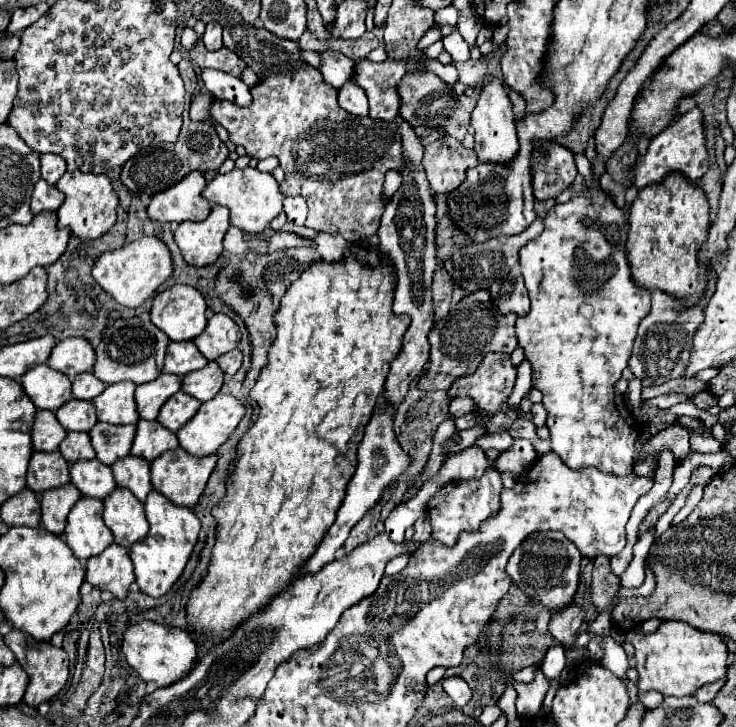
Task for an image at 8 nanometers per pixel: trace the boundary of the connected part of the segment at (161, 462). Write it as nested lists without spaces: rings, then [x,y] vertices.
[[[176,448],[176,450],[170,450],[170,452],[164,452],[162,456],[158,456],[154,462],[152,462],[152,482],[154,482],[154,488],[158,492],[162,492],[172,504],[176,506],[188,506],[192,508],[200,494],[204,492],[206,488],[206,482],[212,474],[216,466],[216,454],[212,456],[204,456],[204,458],[198,458],[198,456],[192,456],[188,454],[184,448]]]

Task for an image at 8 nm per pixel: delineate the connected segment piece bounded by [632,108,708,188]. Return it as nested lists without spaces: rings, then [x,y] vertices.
[[[692,108],[686,114],[682,114],[680,120],[674,122],[674,126],[670,126],[670,130],[664,130],[662,134],[650,140],[646,154],[640,156],[640,160],[634,164],[632,182],[638,188],[644,188],[650,182],[660,182],[668,172],[682,172],[692,182],[696,182],[696,178],[702,178],[706,174],[708,170],[706,162],[708,162],[708,148],[706,148],[704,124],[702,124],[702,110]]]

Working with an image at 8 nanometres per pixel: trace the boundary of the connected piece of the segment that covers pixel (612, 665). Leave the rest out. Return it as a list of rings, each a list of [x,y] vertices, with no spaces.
[[[606,638],[606,656],[604,656],[604,666],[616,674],[624,684],[628,684],[628,656],[624,652],[624,648],[614,640],[614,638]]]

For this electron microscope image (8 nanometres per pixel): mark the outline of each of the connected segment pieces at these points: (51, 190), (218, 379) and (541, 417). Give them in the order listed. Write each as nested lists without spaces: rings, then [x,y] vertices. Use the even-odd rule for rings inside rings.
[[[40,178],[40,182],[34,186],[34,192],[32,192],[32,198],[30,198],[32,212],[34,214],[44,212],[44,210],[56,212],[62,202],[64,202],[64,194],[58,192],[56,186],[50,186],[50,184],[46,184],[46,180]]]
[[[208,362],[202,370],[190,372],[182,380],[182,390],[186,394],[192,394],[194,398],[200,398],[200,402],[212,400],[224,384],[224,372],[216,362]]]
[[[535,403],[531,408],[532,422],[536,427],[541,427],[546,424],[546,408],[542,403]]]

